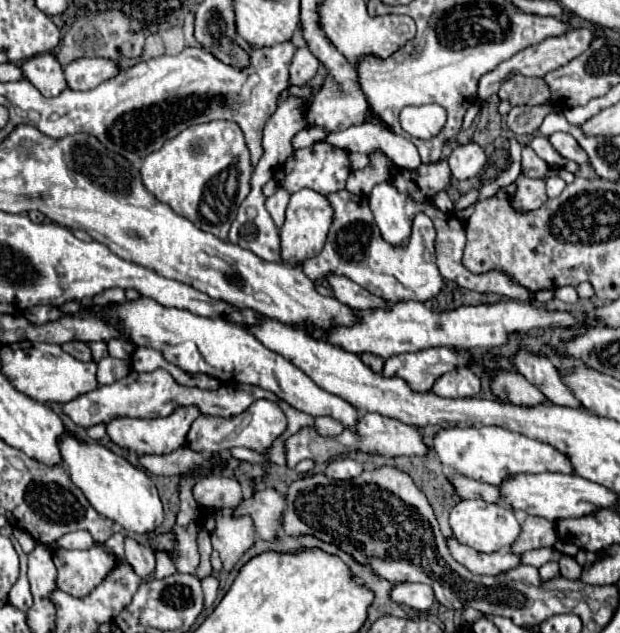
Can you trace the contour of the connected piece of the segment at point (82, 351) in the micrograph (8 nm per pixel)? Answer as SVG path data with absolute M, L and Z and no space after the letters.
M67 342L67 344L63 346L63 350L69 352L71 356L75 356L75 358L81 360L81 362L89 362L89 360L93 358L91 348L89 348L85 342Z

